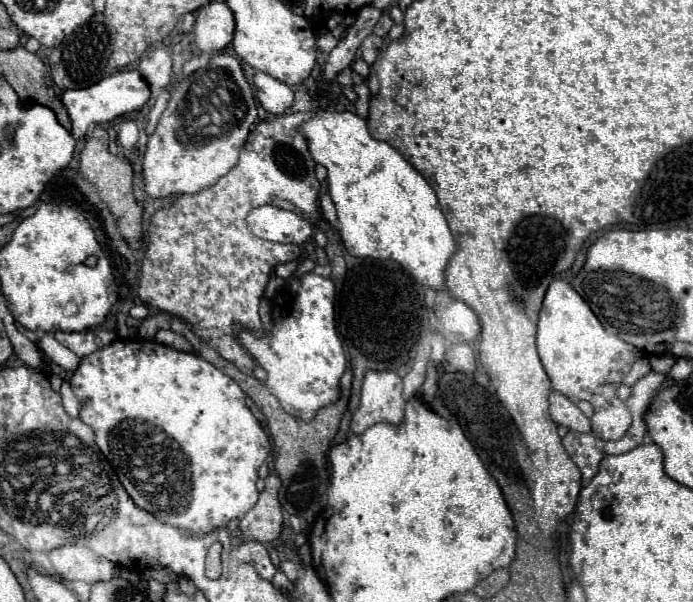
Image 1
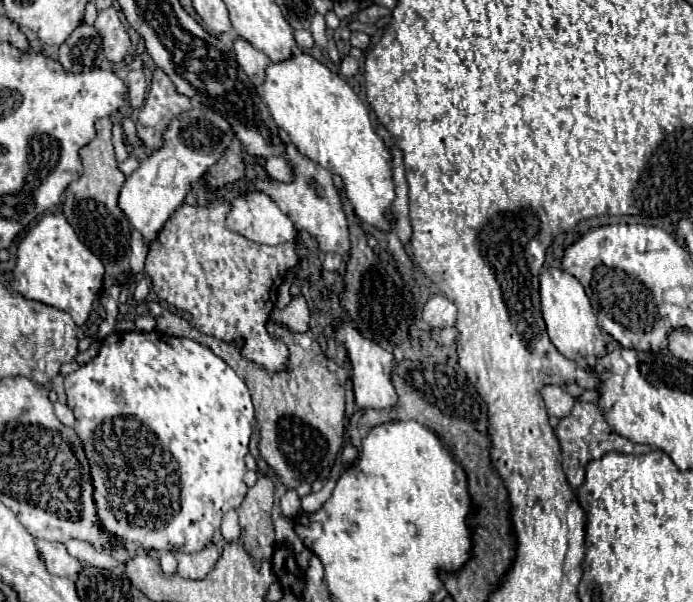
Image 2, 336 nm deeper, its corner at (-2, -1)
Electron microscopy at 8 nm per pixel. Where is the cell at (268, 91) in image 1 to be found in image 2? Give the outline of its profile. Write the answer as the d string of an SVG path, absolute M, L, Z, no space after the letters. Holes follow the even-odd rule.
M242 38L234 40L234 52L236 52L236 60L242 66L242 70L246 72L246 76L252 80L252 84L256 88L260 88L266 78L266 66L270 66L270 58Z

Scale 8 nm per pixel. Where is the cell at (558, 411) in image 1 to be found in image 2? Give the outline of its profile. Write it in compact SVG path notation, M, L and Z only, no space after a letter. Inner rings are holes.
M544 386L540 390L542 398L544 398L544 404L546 404L546 410L548 414L556 416L556 418L564 418L572 412L572 406L576 402L576 398L572 398L564 388L560 386Z

